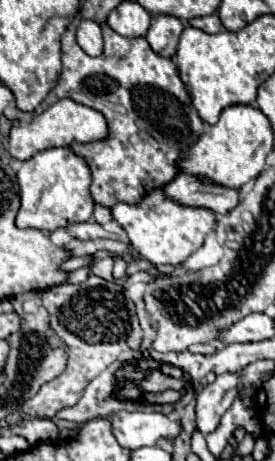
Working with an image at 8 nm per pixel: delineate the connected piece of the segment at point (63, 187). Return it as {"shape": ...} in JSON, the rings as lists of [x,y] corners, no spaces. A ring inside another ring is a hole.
{"shape":[[[70,147],[46,149],[26,159],[18,169],[18,183],[22,201],[16,217],[18,227],[32,227],[50,233],[60,227],[88,221],[92,217],[94,201],[90,197],[90,183],[92,183],[90,165]]]}

